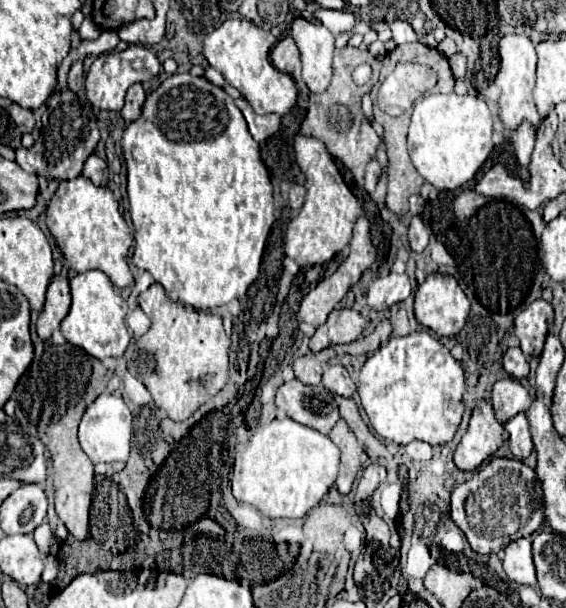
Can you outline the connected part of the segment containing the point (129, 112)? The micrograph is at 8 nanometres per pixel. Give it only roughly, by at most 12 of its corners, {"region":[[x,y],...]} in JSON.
{"region":[[141,83],[131,85],[121,117],[137,121],[145,103]]}

